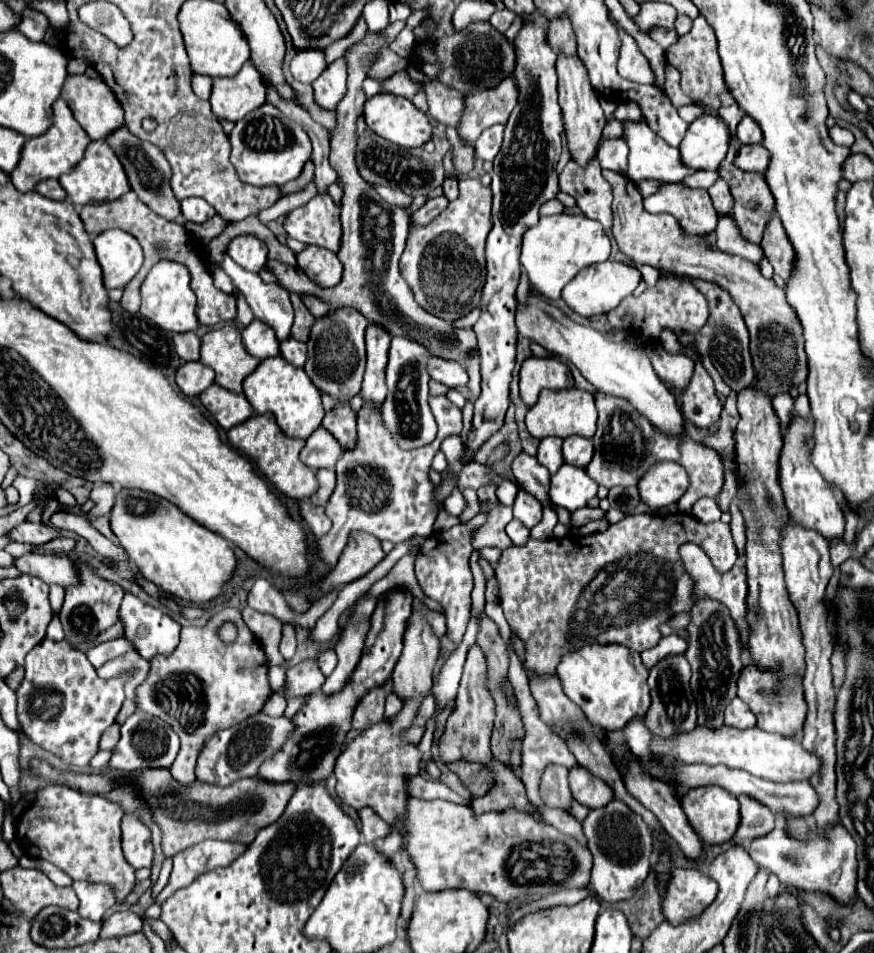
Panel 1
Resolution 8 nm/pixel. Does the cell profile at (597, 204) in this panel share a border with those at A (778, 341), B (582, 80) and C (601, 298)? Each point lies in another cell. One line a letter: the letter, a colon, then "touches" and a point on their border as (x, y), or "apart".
A: touches (612, 196)
B: touches (582, 165)
C: apart

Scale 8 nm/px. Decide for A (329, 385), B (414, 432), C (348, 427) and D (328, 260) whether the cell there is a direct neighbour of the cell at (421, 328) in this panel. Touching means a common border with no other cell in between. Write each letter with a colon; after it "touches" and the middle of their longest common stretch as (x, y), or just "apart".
A: touches (352, 309)
B: touches (414, 341)
C: apart
D: touches (317, 283)

